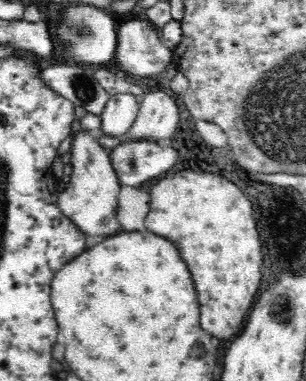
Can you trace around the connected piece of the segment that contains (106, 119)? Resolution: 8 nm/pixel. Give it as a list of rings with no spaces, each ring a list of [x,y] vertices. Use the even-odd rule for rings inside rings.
[[[130,93],[112,95],[100,116],[101,128],[97,134],[113,139],[123,138],[137,118],[139,100],[139,97],[133,97]]]

